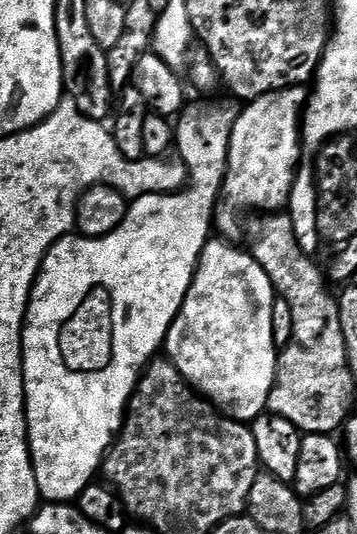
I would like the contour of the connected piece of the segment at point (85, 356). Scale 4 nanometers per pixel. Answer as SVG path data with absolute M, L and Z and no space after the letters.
M205 97L202 103L190 102L188 105L181 108L181 114L176 116L175 119L175 151L178 155L180 162L185 164L185 170L187 172L187 182L184 187L179 191L174 191L167 195L141 195L135 200L132 200L129 204L129 211L123 217L123 221L119 225L119 229L115 229L111 233L107 233L103 237L98 239L88 239L86 235L80 233L70 233L64 235L55 245L51 245L51 249L45 252L45 259L41 263L41 271L37 275L36 281L33 282L33 288L29 294L29 307L25 310L25 328L21 330L21 368L23 369L23 381L25 382L25 420L29 426L29 452L31 453L31 461L33 462L33 468L35 469L35 481L39 485L39 493L41 499L50 503L67 503L70 501L76 501L79 497L79 493L83 493L83 489L89 483L94 482L98 478L99 472L102 470L105 456L109 454L109 448L113 446L116 438L121 433L121 427L125 424L125 413L129 409L129 398L133 395L133 390L137 388L137 382L141 379L141 376L146 367L149 366L151 360L164 348L165 338L167 333L171 329L171 325L175 321L175 317L179 313L179 309L183 305L183 301L187 297L187 289L191 289L193 284L193 274L197 272L197 262L199 257L203 253L205 244L209 242L211 238L211 224L215 219L215 208L221 197L221 187L225 183L225 170L229 164L229 138L231 133L235 129L235 121L241 116L242 104L238 102L236 98L224 97L225 99L213 99L217 97Z

